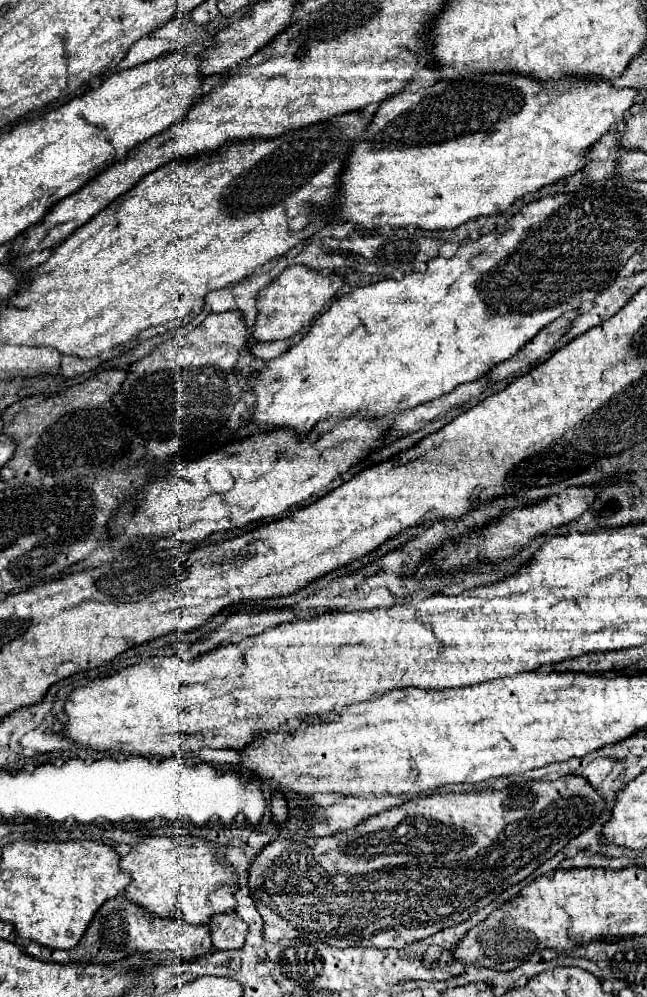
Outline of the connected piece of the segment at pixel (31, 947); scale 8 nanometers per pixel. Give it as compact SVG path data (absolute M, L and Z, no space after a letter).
M122 895L106 901L100 911L96 911L92 923L88 925L84 937L72 951L54 951L48 947L42 947L38 943L28 943L26 953L32 957L38 957L40 961L56 961L56 963L112 963L120 961L128 955L148 953L152 961L156 963L168 963L168 961L190 961L196 957L202 957L210 953L212 943L210 940L210 928L208 925L192 925L184 923L180 919L162 919L152 917L146 909L126 901Z

